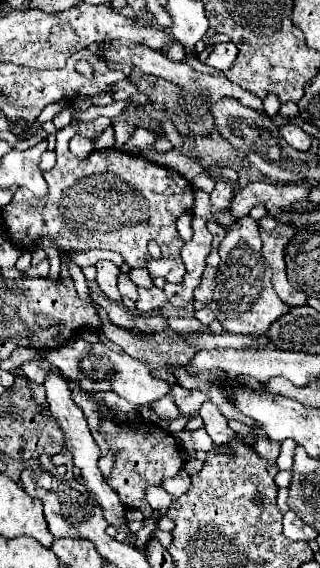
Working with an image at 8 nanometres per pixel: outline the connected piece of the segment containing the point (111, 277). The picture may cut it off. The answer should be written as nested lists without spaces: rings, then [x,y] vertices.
[[[101,260],[95,264],[97,268],[97,284],[103,290],[105,296],[109,296],[115,302],[121,302],[121,294],[117,292],[117,274],[119,274],[119,266],[115,266],[109,260]]]

